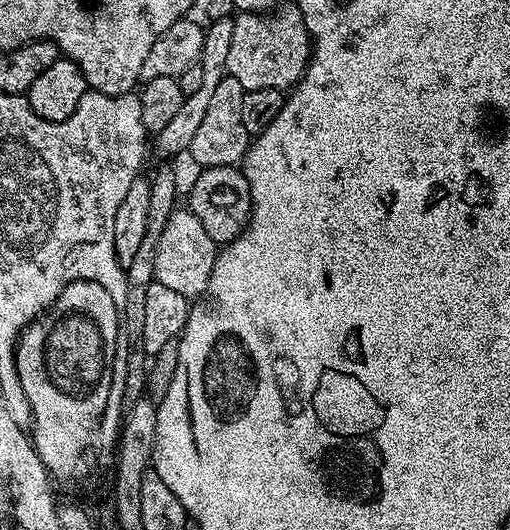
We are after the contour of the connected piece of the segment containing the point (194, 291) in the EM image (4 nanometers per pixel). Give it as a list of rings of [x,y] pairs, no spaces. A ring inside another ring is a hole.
[[[188,208],[175,209],[173,216],[164,224],[164,232],[160,232],[156,244],[156,264],[154,265],[154,277],[160,284],[165,284],[180,296],[188,300],[197,299],[205,295],[214,260],[220,253],[219,247],[204,232],[204,224]]]

